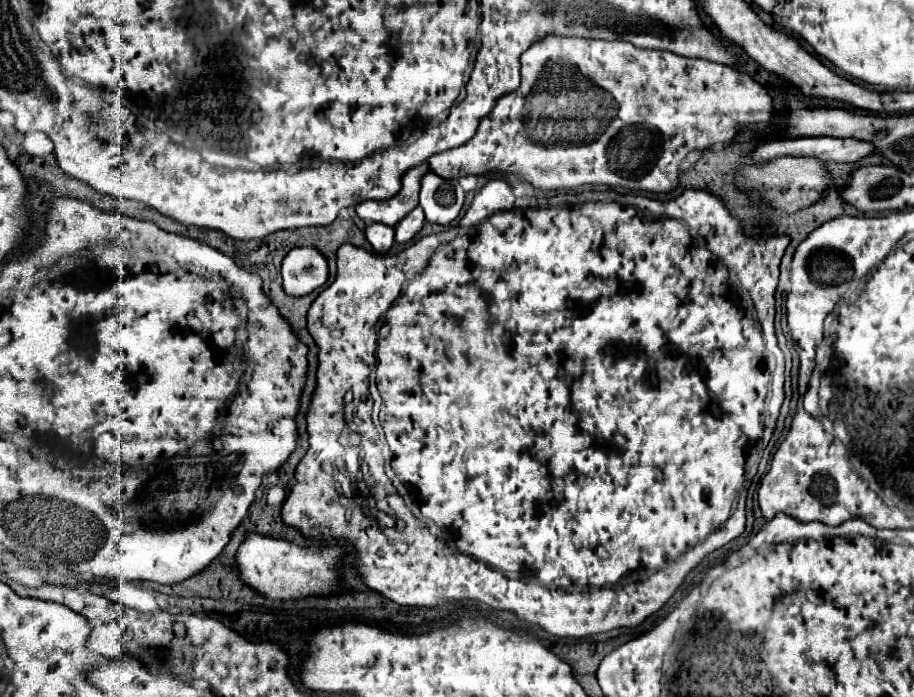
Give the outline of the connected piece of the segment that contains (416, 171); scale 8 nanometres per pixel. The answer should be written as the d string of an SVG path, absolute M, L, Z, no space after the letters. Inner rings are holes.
M418 165L404 173L404 185L388 201L362 201L356 205L356 215L364 223L384 223L394 227L404 215L408 215L418 205L418 191L420 191L420 179L430 171L430 167Z

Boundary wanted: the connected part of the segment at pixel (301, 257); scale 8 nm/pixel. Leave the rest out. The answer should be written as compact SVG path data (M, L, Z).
M294 247L282 261L282 289L286 295L302 297L324 285L328 263L314 247Z

